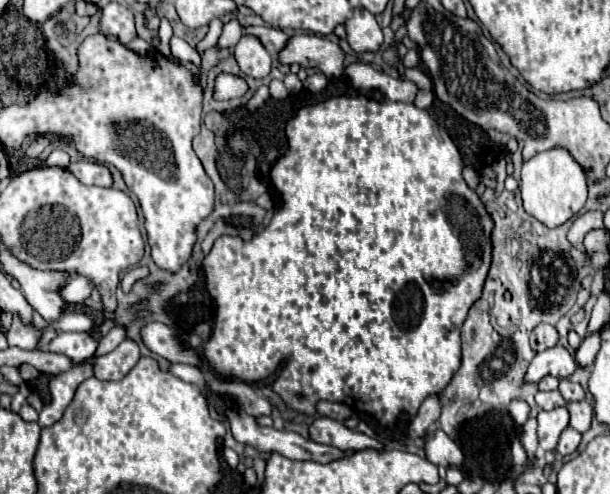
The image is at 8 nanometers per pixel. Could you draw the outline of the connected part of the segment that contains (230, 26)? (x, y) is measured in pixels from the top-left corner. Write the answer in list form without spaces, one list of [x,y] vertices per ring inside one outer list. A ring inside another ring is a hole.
[[[232,18],[230,22],[224,24],[222,36],[220,36],[220,40],[218,40],[218,46],[222,46],[222,48],[232,48],[232,46],[240,40],[242,34],[244,34],[244,28],[240,26],[240,22],[238,22],[236,18]]]

